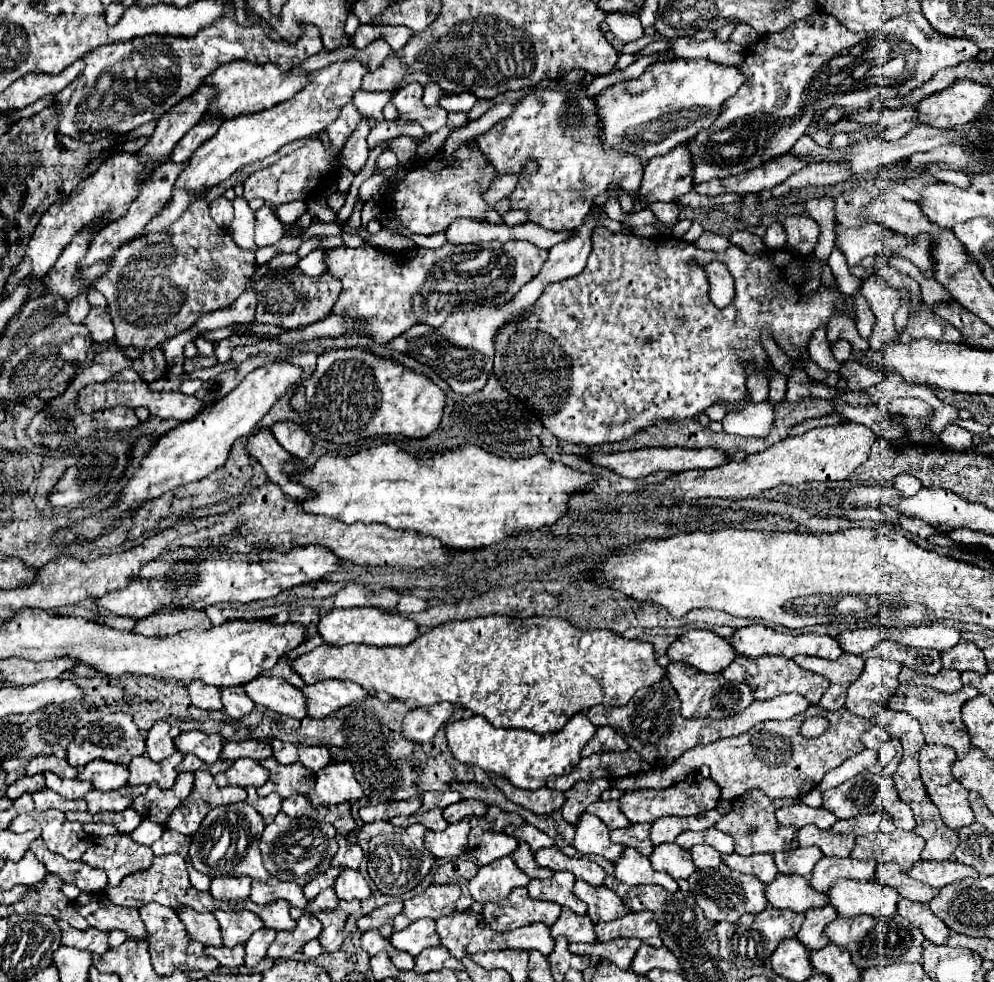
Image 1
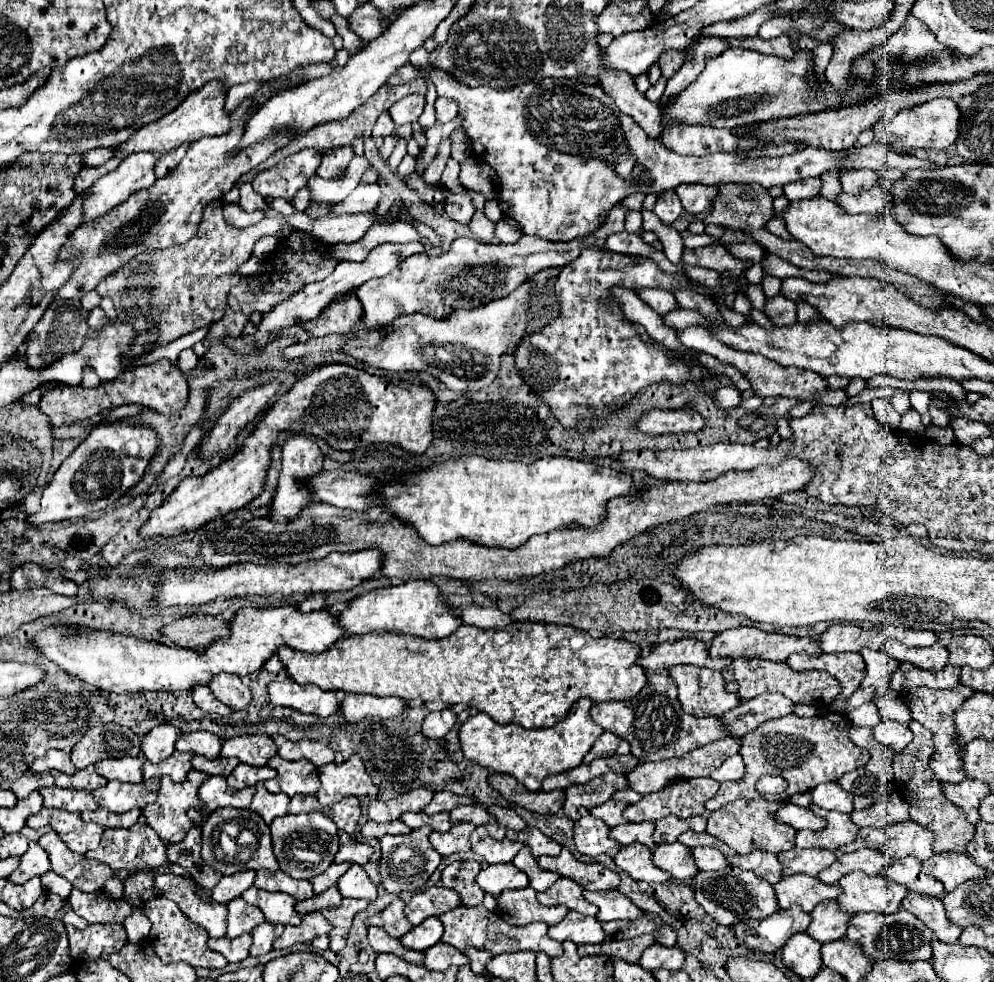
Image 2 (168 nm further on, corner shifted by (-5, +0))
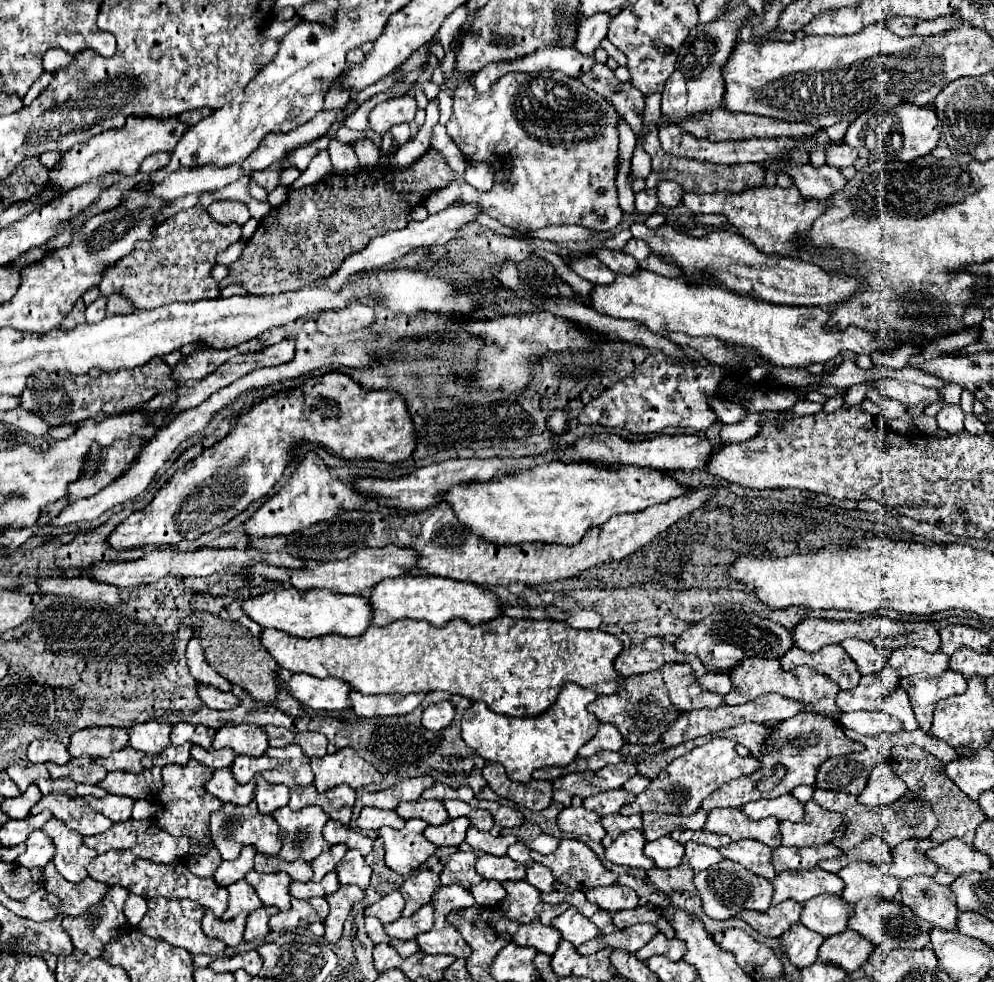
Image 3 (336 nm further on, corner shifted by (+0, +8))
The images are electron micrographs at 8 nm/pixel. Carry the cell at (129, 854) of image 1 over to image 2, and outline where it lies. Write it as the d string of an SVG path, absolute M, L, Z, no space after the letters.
M137 823L129 829L105 829L99 847L95 851L89 851L85 857L101 861L109 865L113 871L145 871L145 869L169 865L165 857L165 849L167 849L165 843L157 837L157 833L153 833L153 829L149 829L149 825Z

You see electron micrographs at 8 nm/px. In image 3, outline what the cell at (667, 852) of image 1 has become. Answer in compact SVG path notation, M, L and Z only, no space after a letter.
M660 837L652 843L646 843L644 853L654 861L656 867L660 869L672 869L678 867L684 859L684 845L678 841L672 841L672 837Z

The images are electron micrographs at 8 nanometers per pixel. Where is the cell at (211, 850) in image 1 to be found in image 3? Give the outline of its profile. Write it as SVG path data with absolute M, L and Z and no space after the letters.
M254 801L244 807L226 803L220 809L220 813L216 813L216 817L212 817L210 829L212 829L212 839L216 841L216 849L220 851L222 859L234 859L244 845L256 845L256 849L260 853L268 853L268 855L276 855L282 847L280 837L278 837L278 825L276 825L274 817L260 813L256 809Z

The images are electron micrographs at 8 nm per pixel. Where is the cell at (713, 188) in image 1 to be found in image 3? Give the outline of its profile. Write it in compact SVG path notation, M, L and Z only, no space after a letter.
M660 181L656 187L656 195L662 207L676 207L680 205L680 195L684 193L684 189L680 189L680 185L676 185L674 181Z

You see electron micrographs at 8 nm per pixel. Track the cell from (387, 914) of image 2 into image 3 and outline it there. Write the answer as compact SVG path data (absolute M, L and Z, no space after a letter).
M392 891L392 893L384 895L378 903L366 907L364 915L372 915L372 917L380 919L382 923L392 923L402 917L402 909L404 909L404 899L402 899L400 891Z

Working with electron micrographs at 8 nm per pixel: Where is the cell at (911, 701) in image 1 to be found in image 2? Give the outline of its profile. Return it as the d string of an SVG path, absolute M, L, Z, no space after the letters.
M957 685L953 689L941 689L941 691L933 691L933 689L925 689L925 687L917 687L917 689L909 689L903 697L907 707L911 709L911 717L915 721L919 721L923 727L929 727L929 731L933 733L933 741L935 741L935 753L933 753L933 761L929 763L929 767L933 769L933 775L943 781L943 783L961 783L965 779L965 771L961 769L961 761L957 755L959 749L959 735L955 731L955 721L953 715L959 709L961 703L965 703L975 691L969 689L967 685Z

